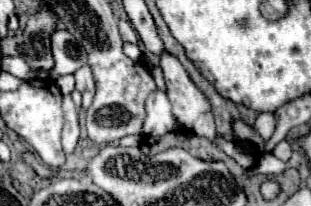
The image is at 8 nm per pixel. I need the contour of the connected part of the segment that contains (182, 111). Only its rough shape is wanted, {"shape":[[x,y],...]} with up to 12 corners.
{"shape":[[170,52],[160,68],[172,114],[244,168],[252,154],[216,132],[210,100]]}

